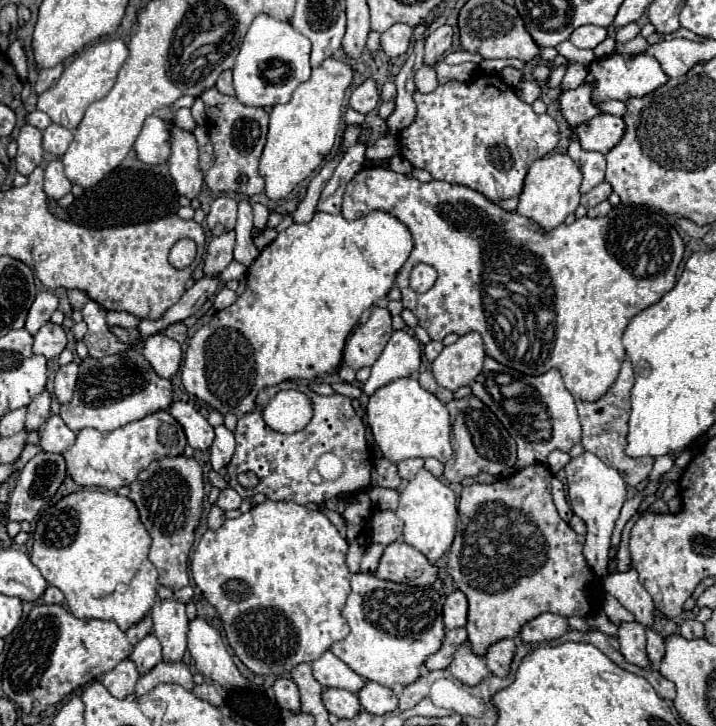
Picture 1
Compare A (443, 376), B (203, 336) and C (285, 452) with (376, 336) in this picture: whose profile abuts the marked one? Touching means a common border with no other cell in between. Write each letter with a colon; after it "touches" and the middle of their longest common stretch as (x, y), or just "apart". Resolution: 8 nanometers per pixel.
A: apart
B: touches (344, 344)
C: apart

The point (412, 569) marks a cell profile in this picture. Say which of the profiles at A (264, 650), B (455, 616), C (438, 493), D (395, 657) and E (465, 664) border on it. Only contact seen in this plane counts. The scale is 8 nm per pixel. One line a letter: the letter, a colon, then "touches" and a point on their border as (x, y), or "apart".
A: apart
B: apart
C: touches (418, 550)
D: touches (400, 582)
E: apart

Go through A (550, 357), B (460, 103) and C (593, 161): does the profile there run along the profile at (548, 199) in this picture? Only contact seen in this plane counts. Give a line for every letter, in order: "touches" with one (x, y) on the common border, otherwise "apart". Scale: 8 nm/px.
A: touches (537, 222)
B: touches (527, 172)
C: touches (579, 170)

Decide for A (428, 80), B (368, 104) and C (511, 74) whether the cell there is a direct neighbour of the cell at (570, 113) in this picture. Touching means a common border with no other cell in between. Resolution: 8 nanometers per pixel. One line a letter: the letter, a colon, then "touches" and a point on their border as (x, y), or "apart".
A: apart
B: apart
C: apart

